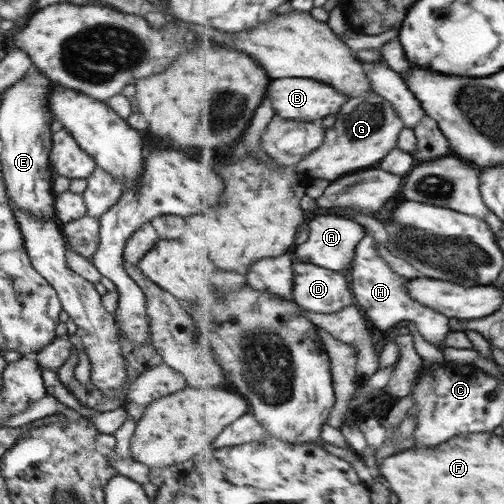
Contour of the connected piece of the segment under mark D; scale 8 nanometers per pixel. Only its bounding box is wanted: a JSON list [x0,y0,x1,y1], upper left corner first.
[294,259,355,313]

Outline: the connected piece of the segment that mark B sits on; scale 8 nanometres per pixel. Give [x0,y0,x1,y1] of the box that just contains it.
[268,78,350,122]

